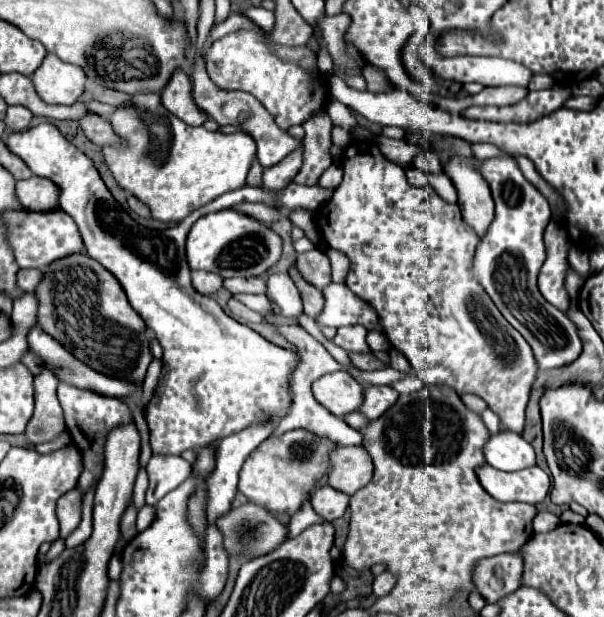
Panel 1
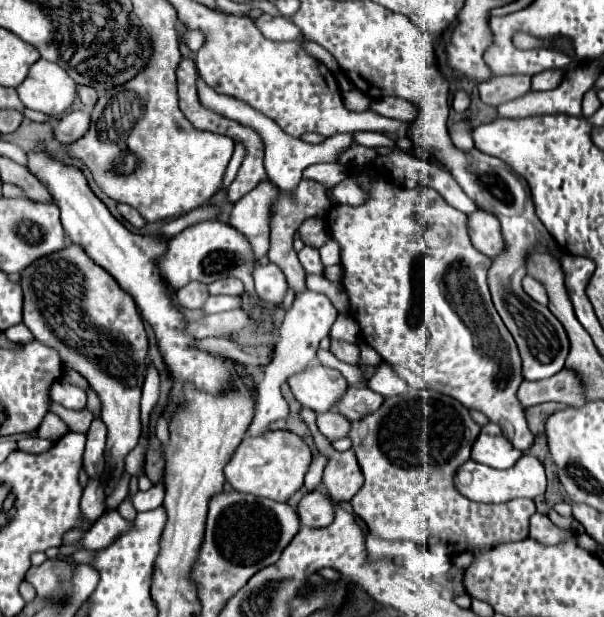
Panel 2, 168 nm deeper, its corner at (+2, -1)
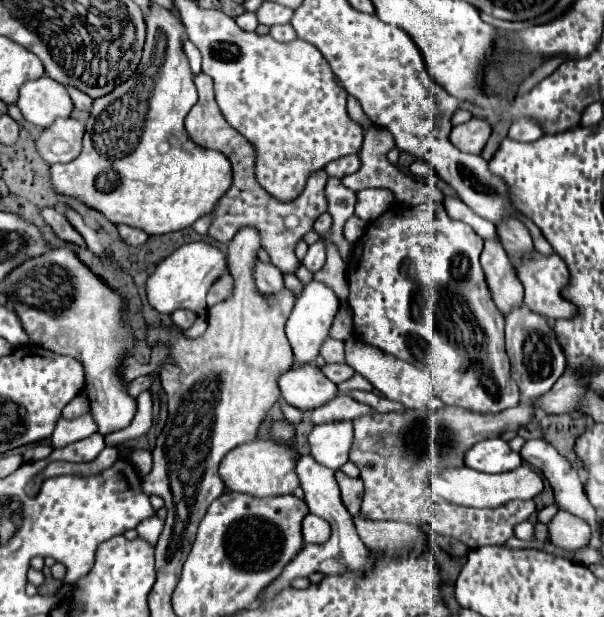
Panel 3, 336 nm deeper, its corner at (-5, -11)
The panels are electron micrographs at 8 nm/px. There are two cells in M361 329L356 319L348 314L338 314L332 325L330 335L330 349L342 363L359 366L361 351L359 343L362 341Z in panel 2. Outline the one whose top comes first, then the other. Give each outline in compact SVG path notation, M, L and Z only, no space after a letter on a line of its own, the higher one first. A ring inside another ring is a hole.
M338 314L332 325L330 335L337 341L359 344L362 341L361 329L357 325L356 319L348 314Z
M334 338L330 341L331 352L335 354L340 362L353 366L359 366L359 360L361 360L359 344L350 344L348 342L337 341L337 339Z

